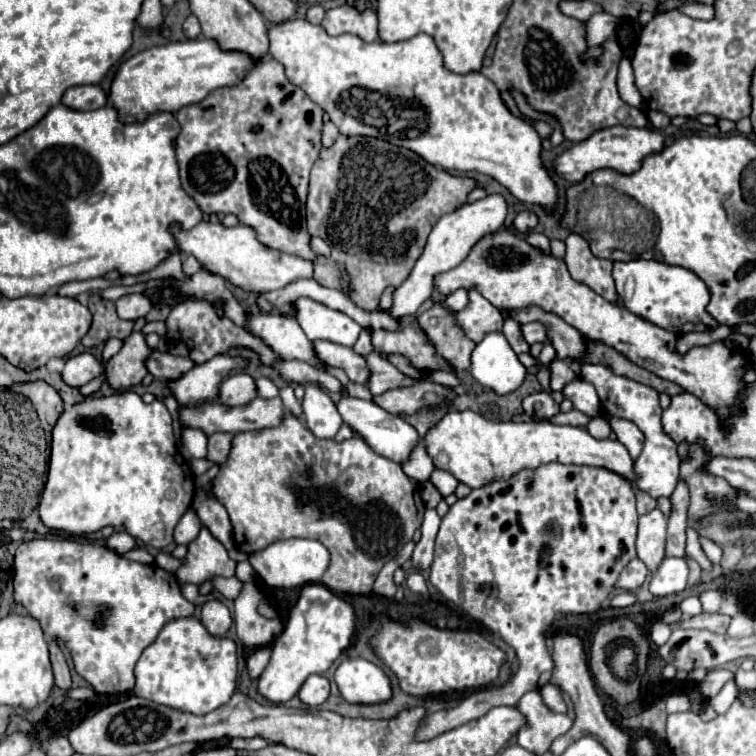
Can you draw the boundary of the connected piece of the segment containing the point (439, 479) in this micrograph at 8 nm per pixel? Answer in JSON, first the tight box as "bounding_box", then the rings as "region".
{"bounding_box":[430,469,458,497],"region":[[[434,469],[430,481],[436,485],[436,489],[438,489],[444,497],[452,495],[452,493],[456,491],[456,487],[458,487],[458,481],[454,479],[454,475],[448,473],[448,471],[440,471],[440,469]]]}

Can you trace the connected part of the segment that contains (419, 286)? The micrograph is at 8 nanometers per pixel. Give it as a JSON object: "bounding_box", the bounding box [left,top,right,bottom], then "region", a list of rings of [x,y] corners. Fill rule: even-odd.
{"bounding_box":[390,193,506,319],"region":[[[492,193],[480,201],[474,201],[474,203],[466,203],[462,205],[460,209],[440,217],[440,221],[432,227],[430,235],[428,235],[428,243],[420,255],[420,259],[416,261],[414,269],[410,271],[408,279],[394,289],[394,295],[392,295],[392,311],[390,315],[394,319],[400,319],[400,317],[412,317],[416,313],[416,309],[432,297],[434,293],[434,277],[440,275],[440,273],[446,273],[450,271],[452,267],[460,265],[466,255],[470,253],[470,249],[486,235],[492,235],[496,233],[504,219],[506,219],[506,199],[498,193]]]}

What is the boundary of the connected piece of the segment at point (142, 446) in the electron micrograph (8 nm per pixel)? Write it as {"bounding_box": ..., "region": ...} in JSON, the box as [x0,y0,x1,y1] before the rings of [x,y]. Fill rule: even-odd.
{"bounding_box":[40,391,194,549],"region":[[[118,391],[106,397],[90,399],[66,407],[52,433],[52,453],[46,487],[40,497],[40,519],[48,529],[84,535],[102,527],[126,529],[134,539],[156,549],[172,543],[172,533],[194,497],[194,475],[176,449],[172,417],[164,403],[146,405],[132,391]]]}

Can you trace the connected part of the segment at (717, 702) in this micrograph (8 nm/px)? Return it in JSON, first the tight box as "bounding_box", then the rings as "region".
{"bounding_box":[710,683,734,713],"region":[[[726,683],[726,685],[722,687],[722,691],[720,691],[714,699],[710,699],[710,705],[714,707],[716,713],[724,713],[726,707],[732,705],[732,695],[734,695],[732,685],[734,685],[734,683]]]}

